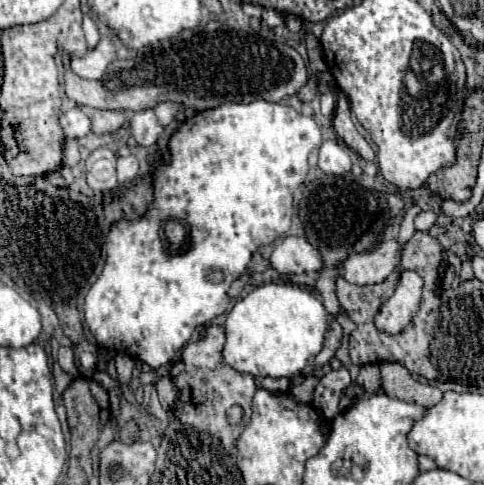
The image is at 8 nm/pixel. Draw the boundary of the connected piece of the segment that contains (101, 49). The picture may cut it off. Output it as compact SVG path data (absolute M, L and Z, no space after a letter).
M101 37L99 45L81 59L71 59L71 71L83 79L101 79L107 65L115 59L115 45L109 37Z

